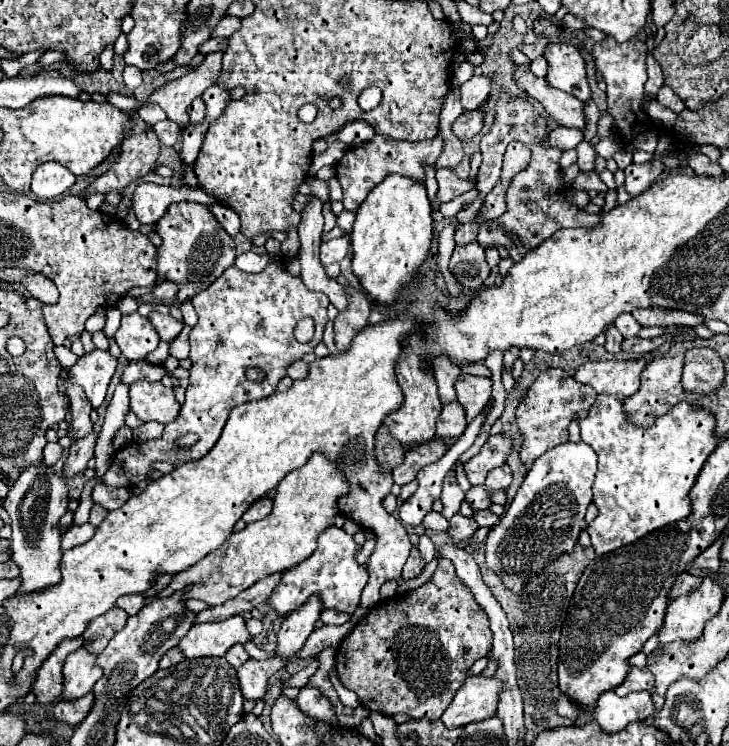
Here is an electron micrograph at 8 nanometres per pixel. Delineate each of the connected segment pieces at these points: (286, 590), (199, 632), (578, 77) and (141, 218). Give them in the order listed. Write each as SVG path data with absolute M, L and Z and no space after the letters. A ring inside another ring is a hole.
M330 526L318 538L318 548L314 550L314 554L310 558L284 572L282 582L272 592L268 604L276 610L276 614L288 616L292 610L302 606L306 602L306 598L310 598L312 594L320 594L324 608L334 608L334 610L352 614L358 608L362 588L368 582L366 568L356 564L356 560L354 560L354 554L358 550L360 550L360 546L354 542L354 538L350 534L346 534L342 528Z
M232 616L214 624L196 624L180 640L178 648L186 658L198 656L224 656L234 644L246 644L252 636L246 630L242 616Z
M548 44L544 50L548 60L546 82L558 90L578 96L582 102L590 100L592 92L586 80L586 66L580 52L570 44Z
M150 182L138 184L134 190L134 214L140 224L156 224L174 202L200 202L200 204L214 204L218 202L212 194L202 188L172 188L172 186L158 186Z

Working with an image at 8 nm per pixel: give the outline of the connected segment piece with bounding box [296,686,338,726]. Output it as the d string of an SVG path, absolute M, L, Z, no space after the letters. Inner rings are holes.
M304 686L296 698L298 708L304 714L310 714L312 718L322 718L322 722L330 722L330 726L338 724L334 706L330 704L330 700L314 686Z

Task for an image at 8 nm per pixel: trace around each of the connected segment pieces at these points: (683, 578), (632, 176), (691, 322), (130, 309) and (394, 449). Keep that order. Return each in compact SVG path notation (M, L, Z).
M680 574L678 578L676 578L676 582L674 582L674 586L670 588L670 600L674 600L674 598L678 598L678 596L682 596L682 594L688 594L690 590L694 590L696 586L700 584L700 578L698 576L692 576L692 574Z
M652 160L646 164L630 164L624 174L626 174L626 190L630 196L638 196L644 190L652 186L652 182L664 172L664 166L660 160Z
M638 308L632 312L636 322L640 326L698 326L704 322L704 318L698 318L696 314L686 314L684 310L666 310L666 308Z
M129 295L122 297L118 301L118 308L120 309L122 315L131 314L137 311L139 304L137 299Z
M380 426L376 432L376 460L382 472L392 472L404 462L404 448L396 438L390 436L388 426Z

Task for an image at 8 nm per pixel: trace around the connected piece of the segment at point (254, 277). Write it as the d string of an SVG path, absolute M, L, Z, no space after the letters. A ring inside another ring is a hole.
M282 260L270 262L260 274L248 274L230 266L216 282L198 292L190 302L200 320L190 332L190 386L186 388L186 402L182 404L180 416L176 422L164 426L160 438L132 442L120 448L102 478L108 486L128 488L146 480L152 470L150 464L156 460L168 460L178 466L188 460L200 460L206 452L210 452L220 438L230 410L248 400L256 400L254 386L260 394L258 398L274 394L278 382L286 376L286 368L314 352L314 348L322 342L324 326L328 324L326 308L330 304L326 294L308 290L300 276L292 276ZM306 316L316 322L316 334L312 342L300 344L294 338L294 328L298 320ZM252 366L266 372L264 382L258 384L246 380L246 370ZM188 432L198 434L200 440L192 446L192 450L180 450L176 446L176 438Z

